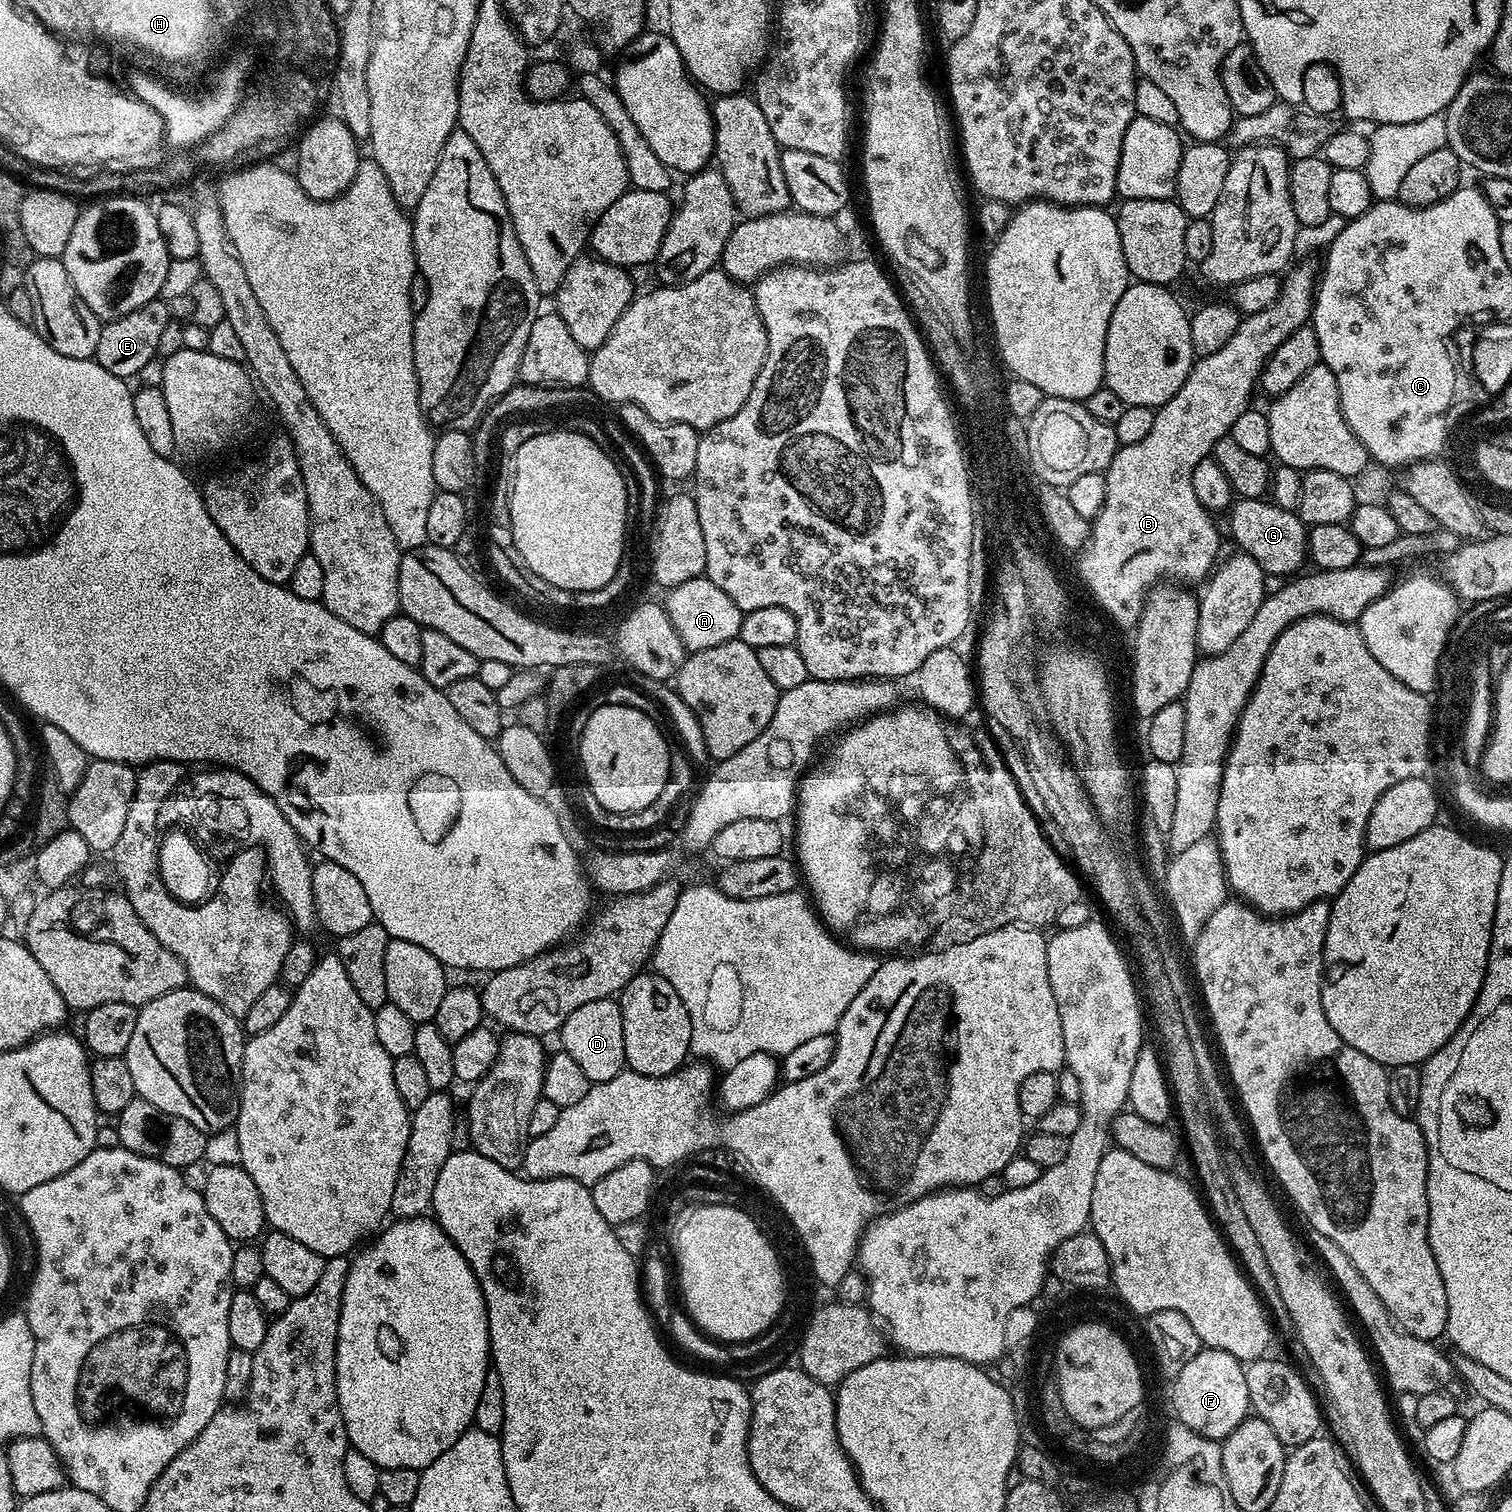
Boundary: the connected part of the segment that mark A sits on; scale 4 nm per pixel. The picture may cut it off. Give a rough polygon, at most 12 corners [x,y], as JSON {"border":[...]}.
{"border":[[705,575],[662,603],[688,652],[740,635],[742,613]]}

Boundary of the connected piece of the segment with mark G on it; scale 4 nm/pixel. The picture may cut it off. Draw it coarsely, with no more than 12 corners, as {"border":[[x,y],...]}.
{"border":[[1237,499],[1230,530],[1267,575],[1295,575],[1308,528],[1265,499]]}

